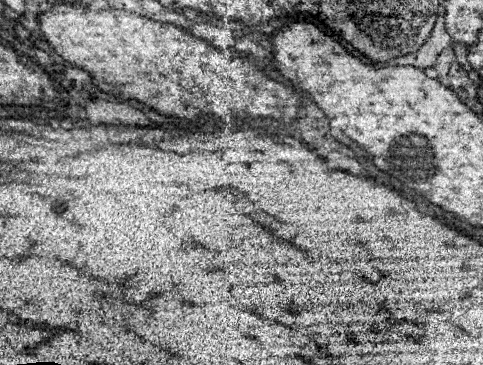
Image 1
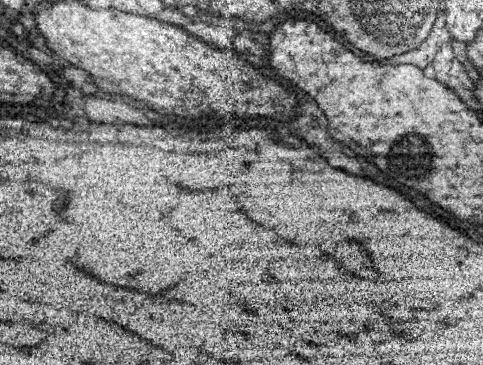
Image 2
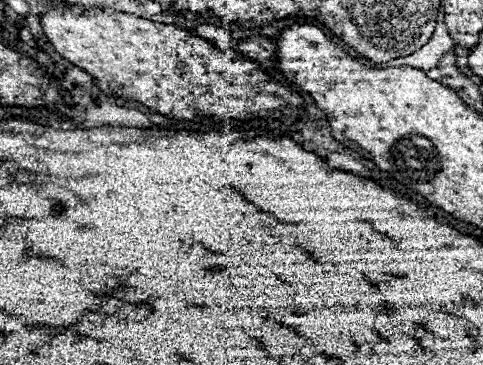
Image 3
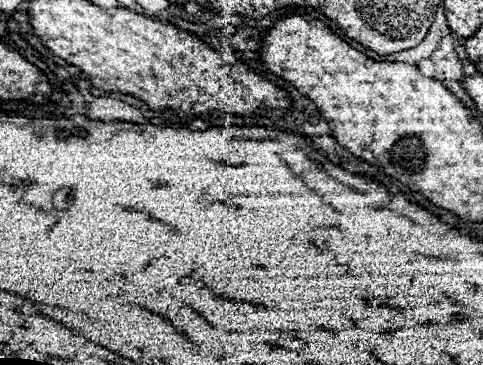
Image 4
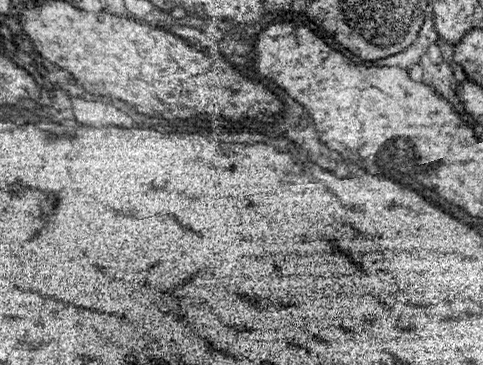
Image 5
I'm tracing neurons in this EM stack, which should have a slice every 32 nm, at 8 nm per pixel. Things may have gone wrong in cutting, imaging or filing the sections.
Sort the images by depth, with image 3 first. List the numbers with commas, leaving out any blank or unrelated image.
3, 1, 2, 5, 4

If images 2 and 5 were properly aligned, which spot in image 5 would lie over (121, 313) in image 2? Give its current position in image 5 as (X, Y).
(133, 310)

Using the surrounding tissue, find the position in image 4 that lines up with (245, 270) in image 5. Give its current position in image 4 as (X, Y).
(233, 273)

